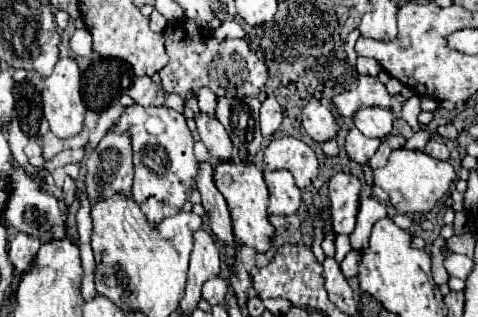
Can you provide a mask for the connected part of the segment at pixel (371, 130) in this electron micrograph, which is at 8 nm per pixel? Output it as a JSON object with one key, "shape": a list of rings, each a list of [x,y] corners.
{"shape":[[[360,108],[354,114],[354,126],[368,138],[384,140],[394,126],[394,112],[388,108]]]}

